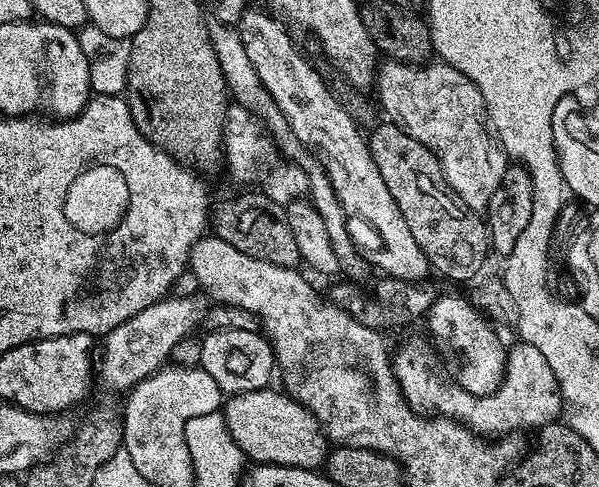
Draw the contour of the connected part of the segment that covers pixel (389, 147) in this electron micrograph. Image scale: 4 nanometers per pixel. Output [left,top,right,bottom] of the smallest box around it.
[369,124,489,281]

